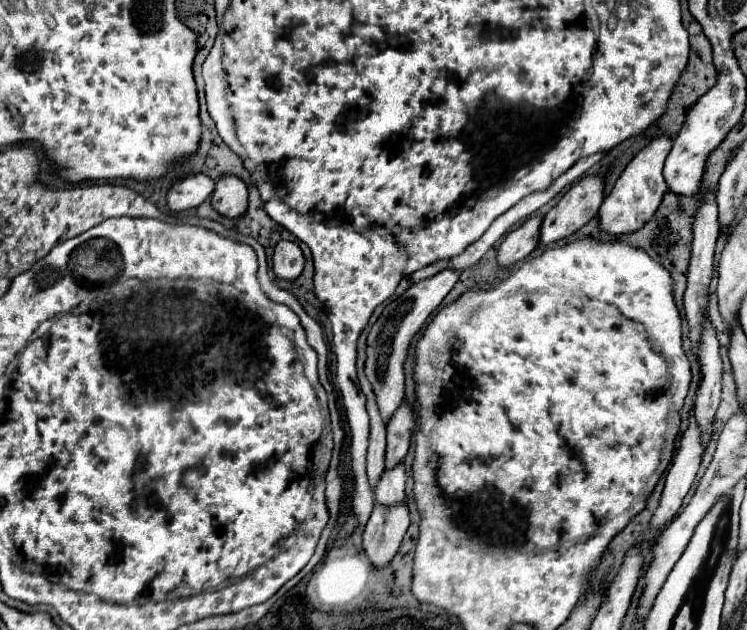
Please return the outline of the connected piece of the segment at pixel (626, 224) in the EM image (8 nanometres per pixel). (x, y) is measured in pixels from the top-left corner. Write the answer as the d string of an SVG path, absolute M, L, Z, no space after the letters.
M655 137L651 143L641 149L633 161L625 167L617 183L613 185L611 193L605 197L605 201L599 207L597 219L599 219L599 229L611 233L611 235L621 235L621 233L633 233L641 229L657 211L657 207L663 201L663 195L669 191L665 179L663 179L663 165L673 147L673 141L669 137Z

